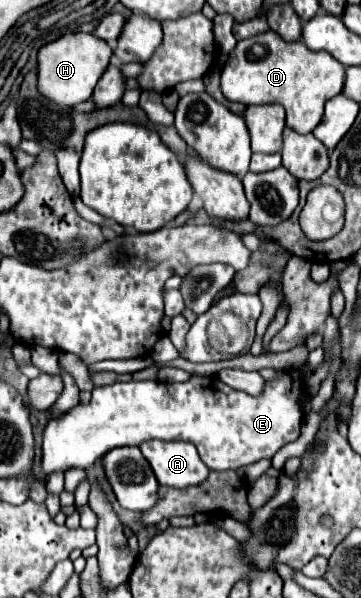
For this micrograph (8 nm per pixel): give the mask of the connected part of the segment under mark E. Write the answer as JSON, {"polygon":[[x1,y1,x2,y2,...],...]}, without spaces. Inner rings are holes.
{"polygon":[[277,370,273,380,267,380,259,396,247,396,219,382,215,376,191,376,187,382,121,382,107,388,95,388,87,406,75,406,59,422,51,420,43,432,43,474,79,466,89,468,97,458,117,446,139,446,145,440,187,440,197,446,201,460,211,470,243,468,261,458,273,458,279,448,299,438,303,420,301,400,305,398,305,382,299,370]]}

